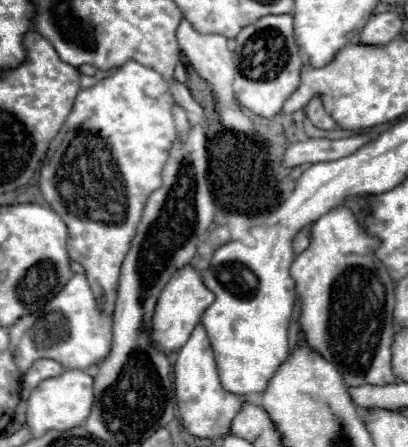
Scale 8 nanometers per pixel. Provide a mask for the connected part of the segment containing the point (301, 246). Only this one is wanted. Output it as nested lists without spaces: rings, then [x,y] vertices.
[[[305,226],[305,228],[297,234],[297,238],[295,238],[295,242],[293,242],[295,252],[297,252],[297,254],[305,252],[305,250],[309,248],[309,244],[311,244],[311,226]]]

